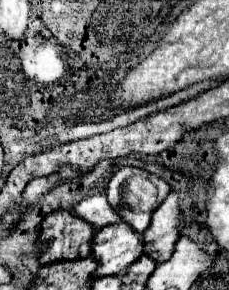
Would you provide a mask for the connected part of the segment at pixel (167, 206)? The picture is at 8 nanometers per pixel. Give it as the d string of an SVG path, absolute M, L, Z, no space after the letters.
M170 191L168 197L152 213L150 227L144 231L144 253L150 255L156 263L170 259L176 239L180 237L180 207L178 191Z

